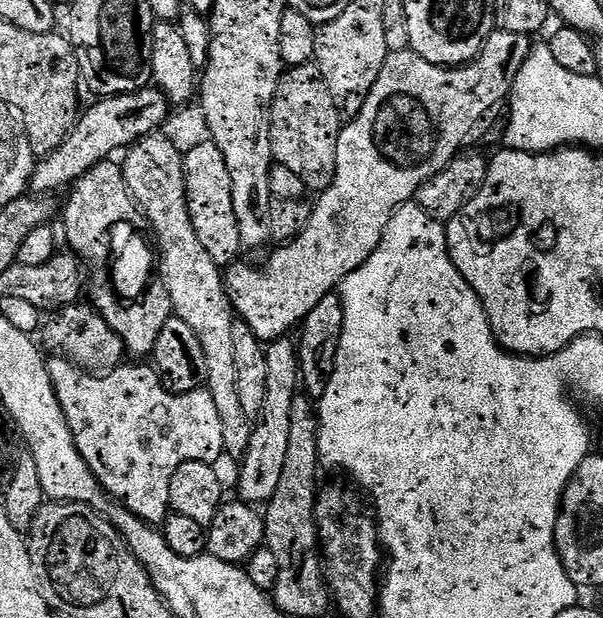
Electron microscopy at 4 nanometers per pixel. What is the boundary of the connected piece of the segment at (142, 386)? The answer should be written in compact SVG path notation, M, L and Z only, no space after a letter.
M60 357L50 358L48 365L57 400L67 417L73 443L79 449L83 461L87 461L91 473L100 482L110 500L120 503L145 523L164 524L165 518L171 513L171 477L181 463L199 461L216 464L217 458L225 455L223 424L219 421L219 412L215 409L215 401L208 389L175 395L162 385L156 370L149 365L122 365L116 371L100 377L93 373L83 373L80 367Z

